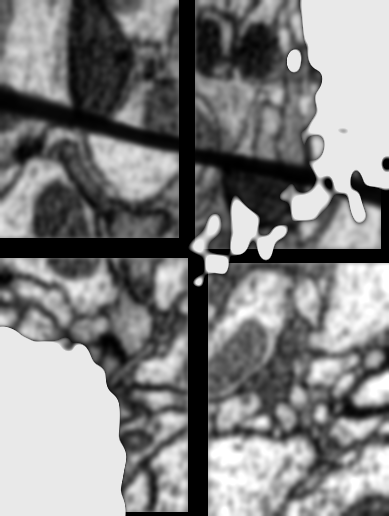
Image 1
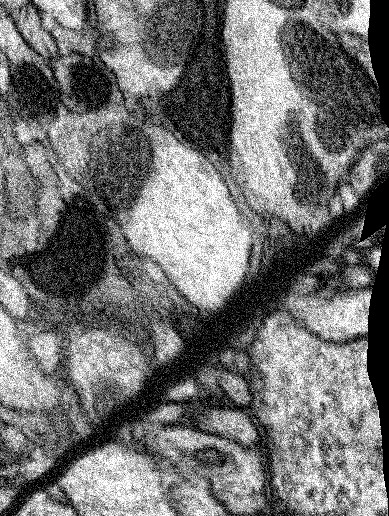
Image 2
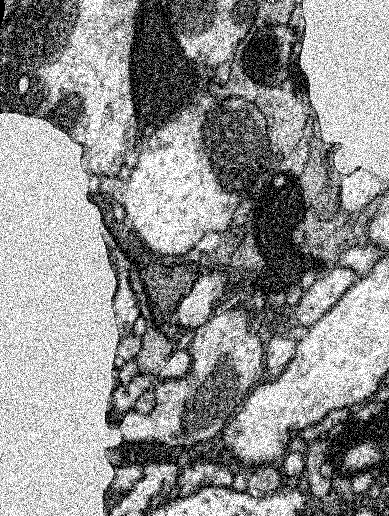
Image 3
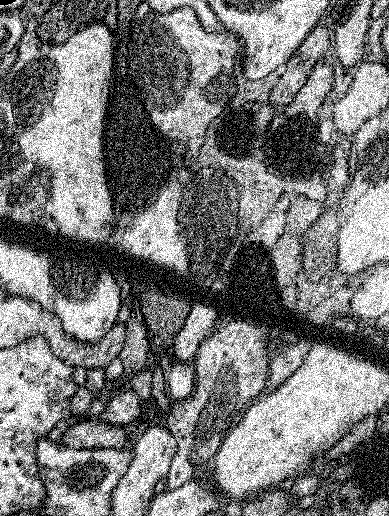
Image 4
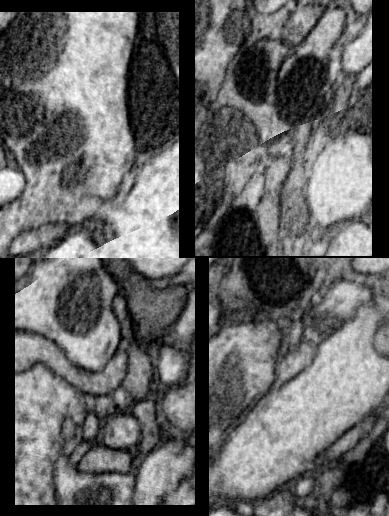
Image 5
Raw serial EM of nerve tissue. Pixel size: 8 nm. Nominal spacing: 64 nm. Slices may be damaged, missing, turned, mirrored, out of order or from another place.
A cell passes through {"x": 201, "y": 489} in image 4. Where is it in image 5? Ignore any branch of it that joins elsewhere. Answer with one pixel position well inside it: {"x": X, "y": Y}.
{"x": 184, "y": 499}

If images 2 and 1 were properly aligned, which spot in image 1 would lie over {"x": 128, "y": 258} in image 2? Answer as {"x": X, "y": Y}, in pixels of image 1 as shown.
{"x": 204, "y": 185}

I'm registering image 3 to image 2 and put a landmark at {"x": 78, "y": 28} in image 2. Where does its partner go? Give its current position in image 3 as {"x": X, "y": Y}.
{"x": 268, "y": 1}

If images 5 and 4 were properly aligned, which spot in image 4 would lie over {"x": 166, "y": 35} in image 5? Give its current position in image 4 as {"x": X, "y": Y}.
{"x": 139, "y": 70}

